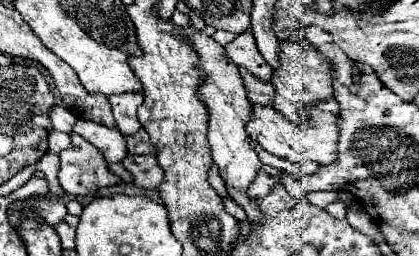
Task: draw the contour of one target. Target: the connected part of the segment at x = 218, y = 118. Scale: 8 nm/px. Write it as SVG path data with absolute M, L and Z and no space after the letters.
M175 27L173 35L181 35L189 41L189 45L197 51L199 61L197 61L197 69L203 71L205 79L197 91L199 99L205 103L207 111L209 111L209 147L213 153L213 163L221 169L221 177L227 185L229 195L245 209L247 217L251 223L257 223L261 219L261 211L259 205L249 199L247 195L247 187L249 183L255 179L255 173L261 167L261 161L255 153L255 149L249 145L249 135L245 131L245 123L251 119L251 107L249 107L249 99L239 75L237 65L233 65L227 57L225 57L225 47L221 47L213 37L187 29L187 27Z

